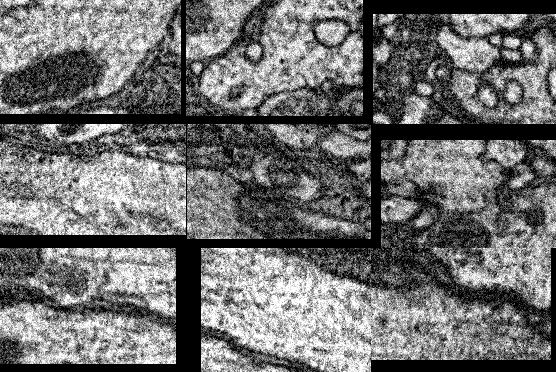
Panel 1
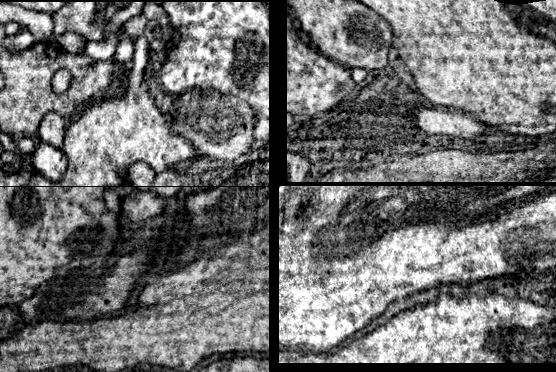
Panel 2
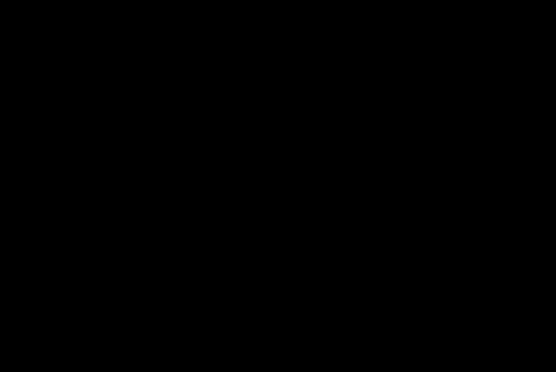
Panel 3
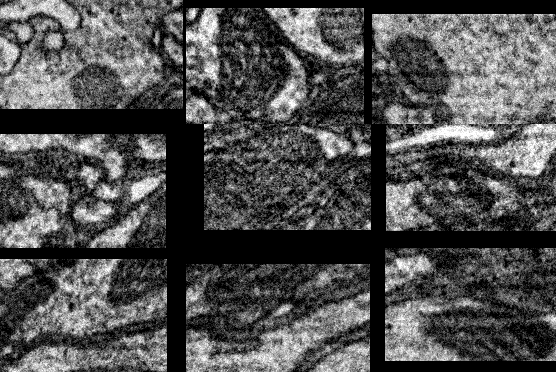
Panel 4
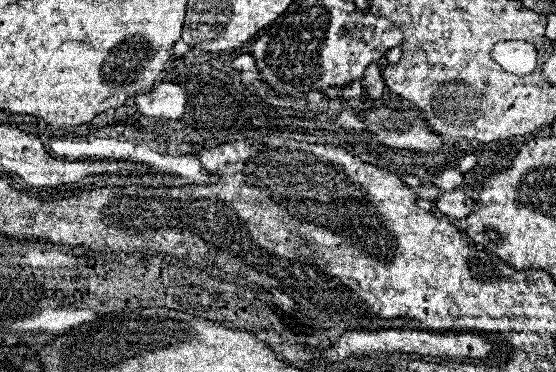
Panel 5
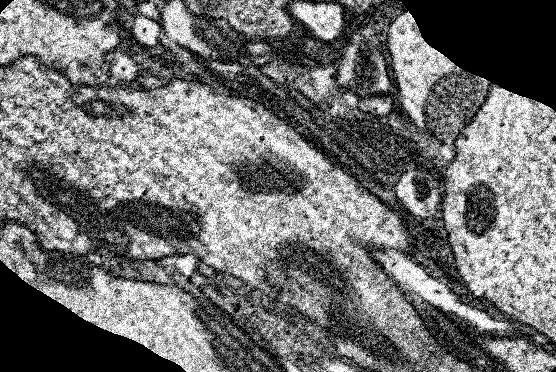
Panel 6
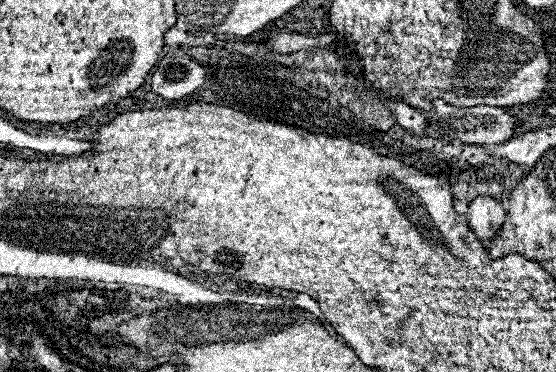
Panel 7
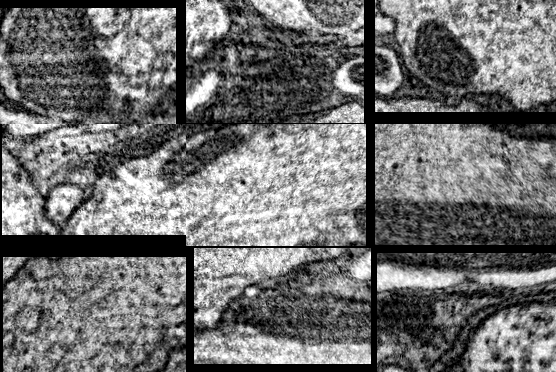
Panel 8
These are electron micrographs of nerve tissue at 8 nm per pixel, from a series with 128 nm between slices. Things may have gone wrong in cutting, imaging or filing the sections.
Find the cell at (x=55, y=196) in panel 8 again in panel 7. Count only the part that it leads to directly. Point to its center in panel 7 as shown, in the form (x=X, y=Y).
(x=487, y=219)

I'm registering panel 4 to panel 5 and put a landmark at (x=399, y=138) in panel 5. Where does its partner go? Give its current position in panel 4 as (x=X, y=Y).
(x=136, y=148)

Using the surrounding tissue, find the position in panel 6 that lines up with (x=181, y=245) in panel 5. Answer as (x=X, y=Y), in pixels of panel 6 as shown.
(x=306, y=296)

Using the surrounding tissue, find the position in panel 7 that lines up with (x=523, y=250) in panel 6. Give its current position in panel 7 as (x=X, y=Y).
(x=53, y=61)

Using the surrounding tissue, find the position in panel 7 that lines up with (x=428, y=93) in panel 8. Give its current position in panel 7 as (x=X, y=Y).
(x=129, y=100)

